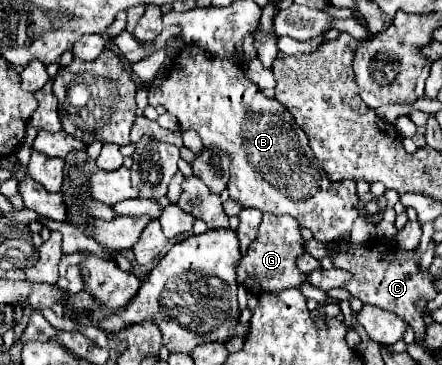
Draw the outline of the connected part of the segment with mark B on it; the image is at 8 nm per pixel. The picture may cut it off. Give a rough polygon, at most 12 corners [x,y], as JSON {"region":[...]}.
{"region":[[185,45],[149,105],[231,159],[229,199],[351,233],[355,181],[229,53]]}

